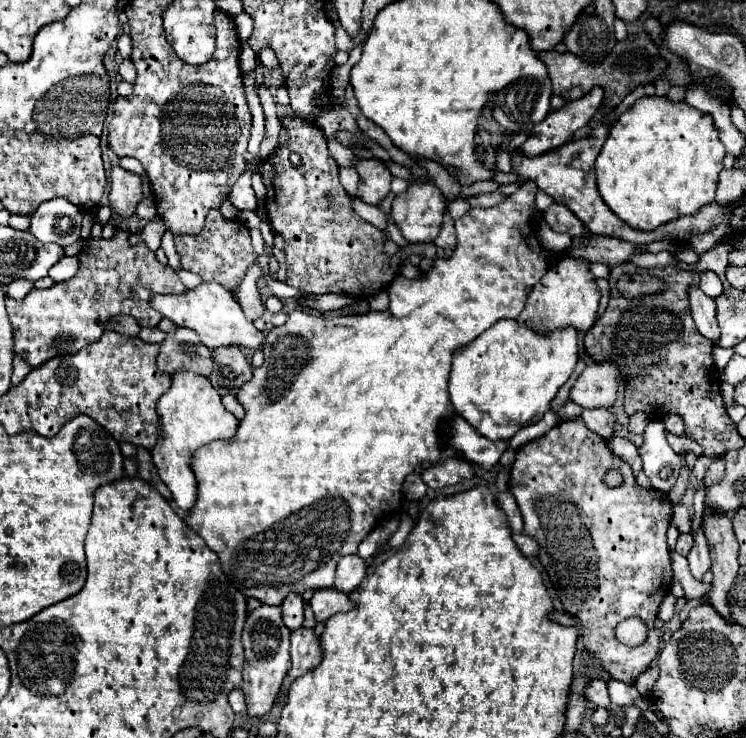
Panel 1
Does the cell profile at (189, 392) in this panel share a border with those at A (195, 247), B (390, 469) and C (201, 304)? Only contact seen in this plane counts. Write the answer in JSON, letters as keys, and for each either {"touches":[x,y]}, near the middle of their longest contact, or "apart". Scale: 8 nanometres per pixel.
{"A":"apart","B":{"touches":[192,468]},"C":"apart"}

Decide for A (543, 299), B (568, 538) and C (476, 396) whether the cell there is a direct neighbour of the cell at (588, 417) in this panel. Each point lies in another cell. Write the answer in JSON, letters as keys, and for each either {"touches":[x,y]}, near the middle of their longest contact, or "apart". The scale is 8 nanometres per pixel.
{"A":"apart","B":{"touches":[591,429]},"C":"apart"}

